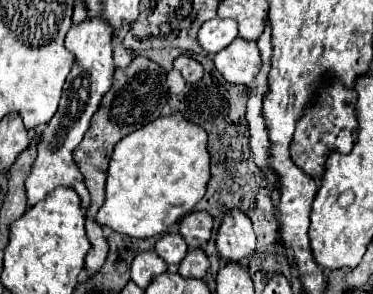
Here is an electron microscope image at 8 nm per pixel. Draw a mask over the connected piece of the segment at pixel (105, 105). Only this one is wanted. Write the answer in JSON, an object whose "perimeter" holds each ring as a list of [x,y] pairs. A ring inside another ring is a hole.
{"perimeter":[[[136,55],[128,67],[116,69],[112,87],[102,99],[102,107],[98,107],[88,133],[84,135],[82,143],[74,149],[74,161],[78,163],[78,169],[84,175],[84,183],[90,191],[90,205],[86,209],[86,237],[92,245],[86,255],[86,267],[88,267],[90,275],[96,273],[104,265],[106,255],[108,255],[106,237],[102,235],[102,227],[98,227],[98,223],[94,223],[94,215],[98,213],[98,207],[102,205],[102,199],[106,193],[106,167],[110,161],[110,151],[114,149],[114,143],[118,143],[118,139],[122,139],[122,137],[130,135],[132,131],[136,131],[138,127],[142,127],[146,123],[146,119],[150,123],[150,121],[158,119],[160,115],[164,115],[166,103],[168,103],[166,71],[158,63]]]}

